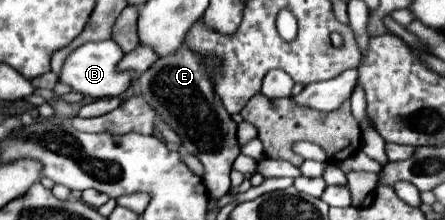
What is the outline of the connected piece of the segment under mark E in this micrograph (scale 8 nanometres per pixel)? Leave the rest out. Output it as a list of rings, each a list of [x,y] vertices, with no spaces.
[[[182,44],[176,52],[158,58],[144,74],[138,76],[140,96],[180,136],[182,148],[202,162],[202,180],[210,198],[222,198],[228,194],[232,162],[240,154],[236,136],[238,124],[230,118],[214,88],[214,76],[218,76],[220,70],[222,64],[216,56],[196,54]]]

